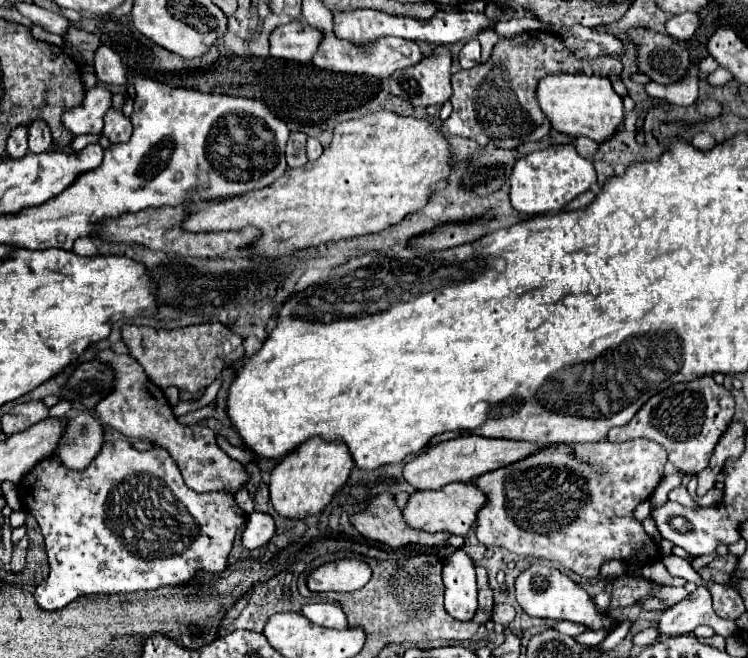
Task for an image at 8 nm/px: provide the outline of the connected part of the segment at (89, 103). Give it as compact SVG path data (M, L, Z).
M94 86L86 92L82 104L64 114L64 126L74 134L100 134L104 114L112 108L112 94L104 86Z

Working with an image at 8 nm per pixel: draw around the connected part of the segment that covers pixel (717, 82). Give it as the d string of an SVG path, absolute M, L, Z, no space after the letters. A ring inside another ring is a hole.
M719 66L714 72L709 74L707 81L713 86L723 86L732 79L732 74Z

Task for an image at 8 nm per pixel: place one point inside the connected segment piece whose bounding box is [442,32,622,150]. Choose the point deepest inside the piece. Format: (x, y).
(495, 103)

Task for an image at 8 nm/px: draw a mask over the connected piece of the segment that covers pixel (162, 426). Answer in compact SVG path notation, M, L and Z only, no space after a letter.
M100 350L96 352L96 358L106 364L114 372L116 386L110 396L102 398L96 404L98 418L108 424L110 428L122 432L130 440L148 440L156 446L162 446L170 452L170 456L180 466L180 472L184 476L184 482L194 492L230 492L236 494L240 488L248 484L248 472L238 462L232 460L220 446L216 444L216 434L200 424L184 426L176 420L176 416L170 412L170 404L156 384L152 384L144 372L144 368L130 356L130 354L116 354L112 350Z

